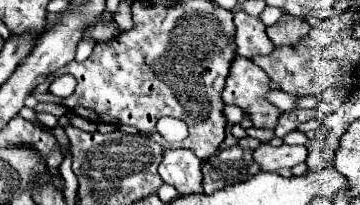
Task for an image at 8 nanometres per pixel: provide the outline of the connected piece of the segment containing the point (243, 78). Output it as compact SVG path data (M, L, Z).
M235 57L225 81L221 99L225 105L237 105L249 113L255 127L275 129L279 109L263 99L269 91L269 77L251 59Z

